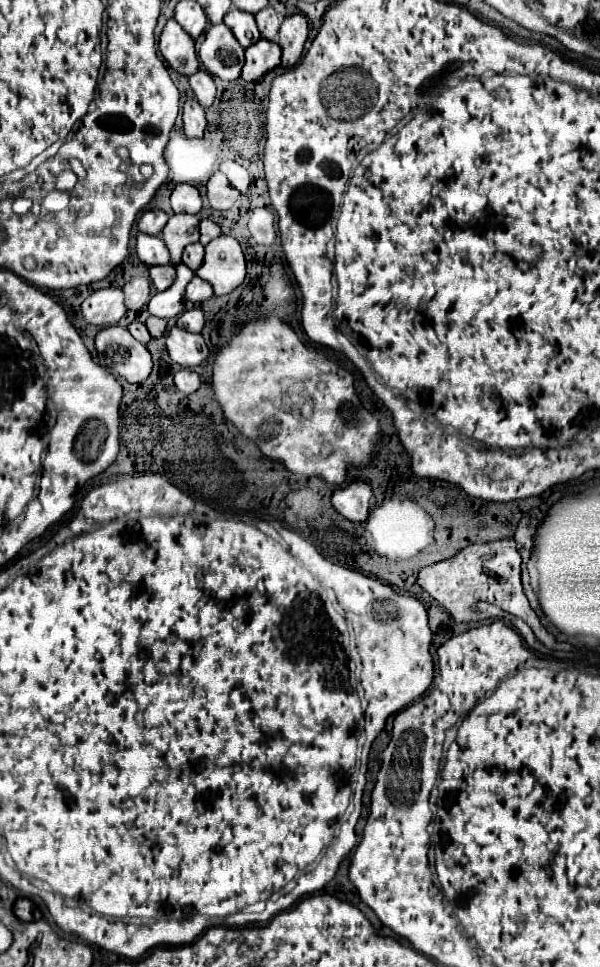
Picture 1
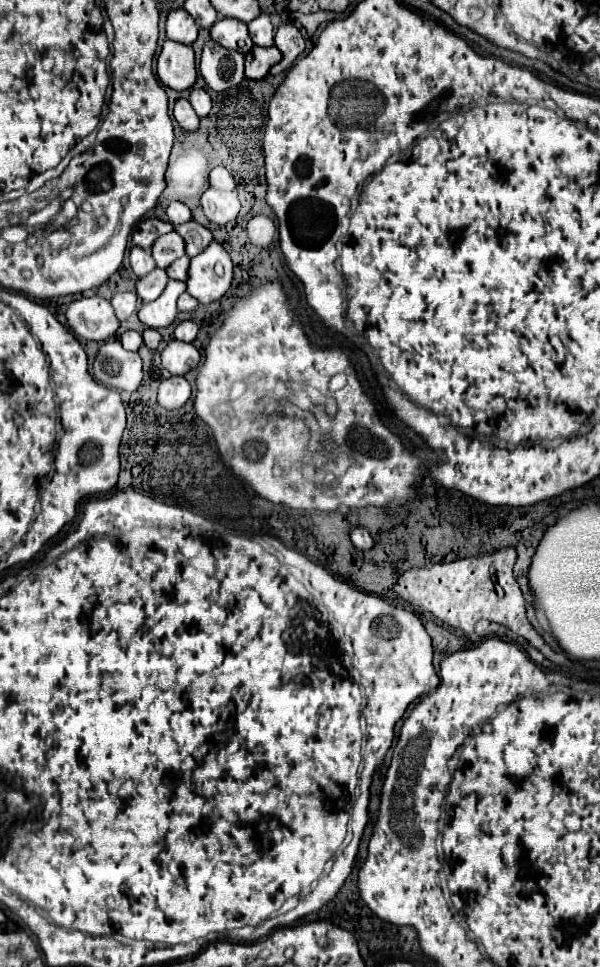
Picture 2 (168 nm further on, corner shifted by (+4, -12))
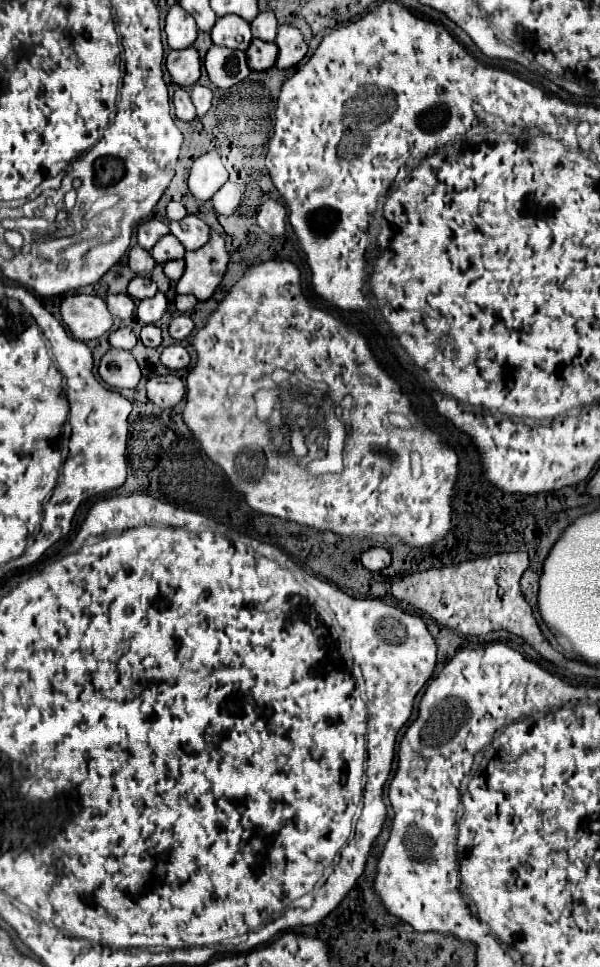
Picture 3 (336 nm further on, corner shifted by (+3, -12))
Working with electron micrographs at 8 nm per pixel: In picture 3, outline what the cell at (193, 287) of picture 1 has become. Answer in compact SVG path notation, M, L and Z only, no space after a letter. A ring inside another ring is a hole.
M175 295L175 307L181 311L181 313L187 313L195 307L197 299L193 295Z

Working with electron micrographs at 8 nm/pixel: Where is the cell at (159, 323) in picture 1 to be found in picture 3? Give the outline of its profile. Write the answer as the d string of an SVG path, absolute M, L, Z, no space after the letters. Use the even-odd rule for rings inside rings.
M145 325L141 329L139 339L143 341L145 347L159 347L161 345L161 329L157 325Z

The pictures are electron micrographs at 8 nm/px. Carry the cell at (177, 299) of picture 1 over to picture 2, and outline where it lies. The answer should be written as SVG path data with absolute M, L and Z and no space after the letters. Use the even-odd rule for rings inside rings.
M170 279L166 285L166 291L162 291L162 295L152 301L152 303L142 303L138 317L146 327L152 329L160 329L160 327L168 327L174 323L176 319L176 299L180 297L180 293L186 291L186 283L182 281L174 281Z

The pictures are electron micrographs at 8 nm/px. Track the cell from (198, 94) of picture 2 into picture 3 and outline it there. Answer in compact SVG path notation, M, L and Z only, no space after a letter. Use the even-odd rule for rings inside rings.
M195 85L195 87L191 89L191 99L193 99L195 107L197 107L197 115L203 117L203 115L211 109L213 93L211 93L211 89L207 89L207 87L203 87L203 85Z

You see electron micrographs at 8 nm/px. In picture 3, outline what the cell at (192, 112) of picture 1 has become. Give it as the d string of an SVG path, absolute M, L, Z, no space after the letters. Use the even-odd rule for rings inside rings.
M177 89L175 95L173 95L173 105L175 105L175 115L181 119L181 121L193 121L197 115L195 115L195 105L189 97L189 91L187 89Z

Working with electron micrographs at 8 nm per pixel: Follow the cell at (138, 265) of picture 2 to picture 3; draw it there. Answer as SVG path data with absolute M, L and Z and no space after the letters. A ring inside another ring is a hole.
M139 245L131 247L131 251L129 251L129 255L127 255L127 263L129 263L129 267L131 267L137 275L147 275L147 273L151 273L153 267L155 267L155 261L153 261L151 253L145 251L145 249L141 249Z

